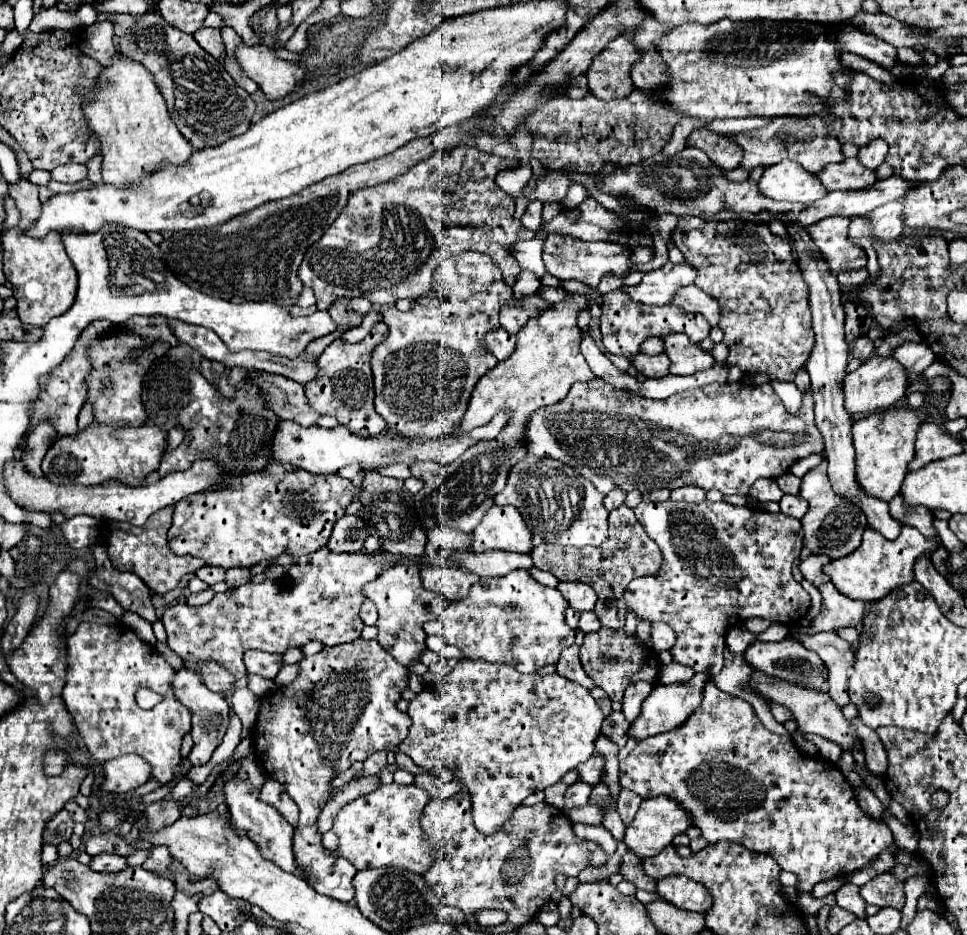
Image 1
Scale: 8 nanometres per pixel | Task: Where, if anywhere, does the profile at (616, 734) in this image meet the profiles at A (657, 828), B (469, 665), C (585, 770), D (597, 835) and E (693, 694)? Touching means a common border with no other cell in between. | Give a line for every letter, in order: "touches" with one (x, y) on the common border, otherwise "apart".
A: apart
B: touches (601, 725)
C: apart
D: apart
E: touches (626, 731)

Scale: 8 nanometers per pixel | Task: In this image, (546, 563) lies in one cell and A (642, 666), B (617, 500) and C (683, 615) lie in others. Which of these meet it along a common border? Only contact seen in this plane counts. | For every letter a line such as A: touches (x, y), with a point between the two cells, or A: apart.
A: touches (611, 628)
B: touches (616, 508)
C: touches (659, 551)

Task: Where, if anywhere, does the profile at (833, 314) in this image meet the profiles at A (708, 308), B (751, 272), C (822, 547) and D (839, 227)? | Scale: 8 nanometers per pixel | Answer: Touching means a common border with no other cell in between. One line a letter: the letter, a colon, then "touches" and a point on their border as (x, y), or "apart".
A: apart
B: touches (810, 310)
C: touches (843, 496)
D: touches (820, 256)

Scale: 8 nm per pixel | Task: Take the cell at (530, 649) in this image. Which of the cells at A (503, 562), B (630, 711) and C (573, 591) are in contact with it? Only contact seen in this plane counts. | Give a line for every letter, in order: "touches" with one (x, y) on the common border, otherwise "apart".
A: touches (504, 574)
B: apart
C: touches (563, 596)

